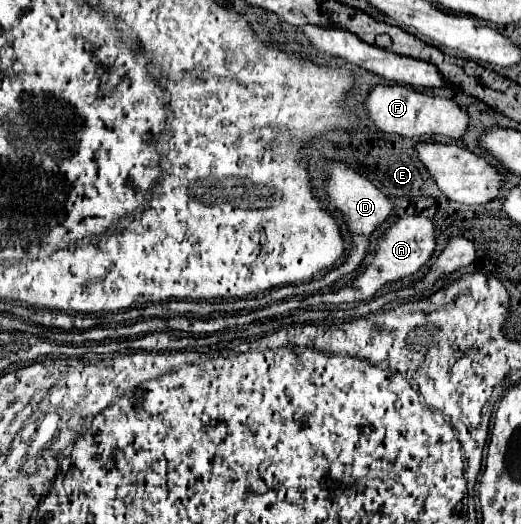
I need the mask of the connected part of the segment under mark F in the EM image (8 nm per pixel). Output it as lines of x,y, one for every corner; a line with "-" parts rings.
393,85
393,87
375,87
365,103
367,111
371,113
371,119
375,125
385,133
397,133
403,137
431,137
431,135
443,135
451,139
463,139
467,127
469,127
469,115
463,111
457,101
439,97
439,95
427,95
419,93
411,87

